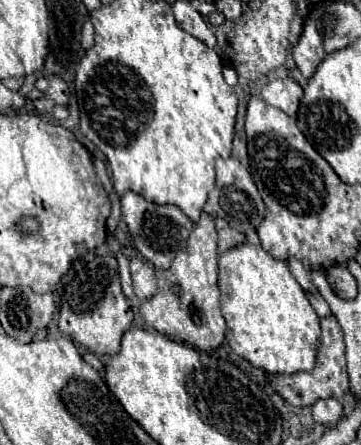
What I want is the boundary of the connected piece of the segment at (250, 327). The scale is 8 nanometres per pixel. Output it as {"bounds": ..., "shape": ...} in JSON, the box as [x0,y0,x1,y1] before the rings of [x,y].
{"bounds":[219,243,321,373],"shape":[[[243,243],[239,247],[231,247],[219,255],[219,275],[221,285],[227,289],[221,295],[221,313],[227,321],[227,343],[229,347],[245,357],[253,367],[263,369],[267,373],[297,373],[309,371],[315,365],[315,355],[321,343],[321,327],[319,317],[311,303],[305,297],[305,291],[291,275],[285,261],[275,259],[269,251],[263,251],[259,245]]]}

